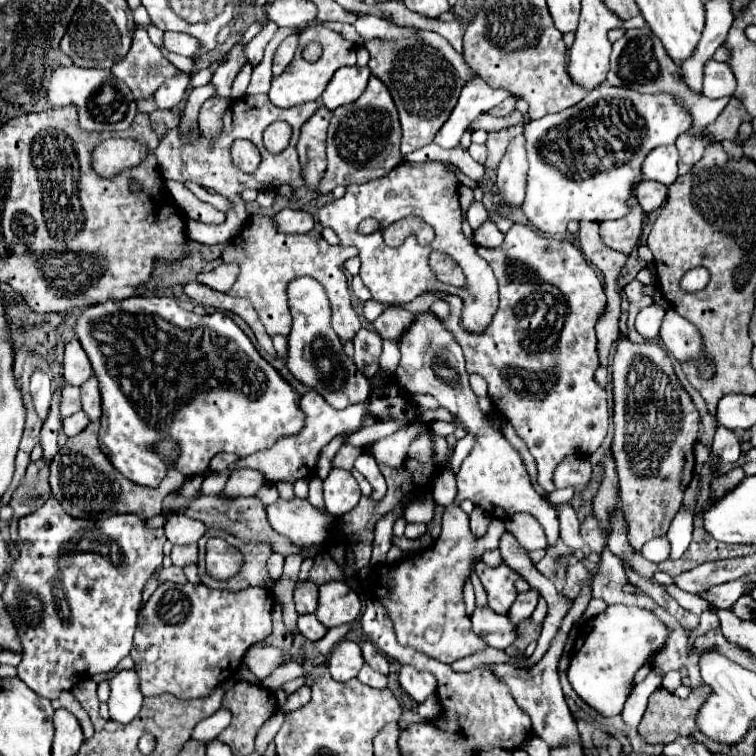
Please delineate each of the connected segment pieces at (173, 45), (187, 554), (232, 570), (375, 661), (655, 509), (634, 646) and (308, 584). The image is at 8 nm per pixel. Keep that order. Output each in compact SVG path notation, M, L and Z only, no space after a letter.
M165 33L165 49L183 57L193 57L199 49L199 41L187 33Z
M175 545L171 551L171 561L177 567L183 567L187 563L195 563L197 561L197 545Z
M219 537L207 541L207 573L213 579L225 581L235 577L243 567L243 559L243 553L227 541Z
M365 641L365 643L361 643L361 649L363 649L363 659L369 667L373 667L375 671L379 671L383 675L389 675L389 661L379 647L375 647L371 641Z
M621 337L615 357L613 357L613 395L615 395L615 437L613 437L613 457L619 475L621 489L621 509L627 513L627 537L635 551L659 535L665 535L669 523L679 511L685 489L695 475L695 453L693 445L699 431L699 413L691 397L683 391L681 383L673 373L669 357L657 345L635 345Z
M609 605L601 615L589 619L585 627L579 627L579 635L575 639L575 649L571 655L571 663L567 669L567 679L575 693L597 713L603 717L619 715L625 699L631 693L633 687L633 675L643 665L647 657L657 653L667 639L665 625L647 609L629 607L629 605Z
M297 581L295 585L295 607L299 615L313 613L317 607L317 585L313 581Z

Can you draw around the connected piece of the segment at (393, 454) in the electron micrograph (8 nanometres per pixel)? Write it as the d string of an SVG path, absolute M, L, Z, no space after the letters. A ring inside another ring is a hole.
M397 431L397 433L377 441L375 451L373 451L375 461L383 463L391 469L401 467L403 461L405 461L407 443L411 443L411 435L415 435L415 431Z

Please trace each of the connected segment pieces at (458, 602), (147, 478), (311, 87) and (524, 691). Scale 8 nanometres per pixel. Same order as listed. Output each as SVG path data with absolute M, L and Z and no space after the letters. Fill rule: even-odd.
M455 491L447 495L447 505L443 505L443 529L431 549L411 553L395 565L385 563L381 567L371 567L367 581L371 595L377 597L389 613L399 645L415 647L443 663L453 663L487 647L485 641L473 633L471 621L465 613L463 579L469 577L471 561L481 559L485 549L499 547L499 539L505 533L503 521L491 519L487 533L481 539L473 539L469 515L461 511L461 507L451 507L451 499L455 499Z
M127 297L123 301L107 301L107 303L101 303L101 305L93 305L89 309L85 309L81 313L81 317L77 319L75 323L75 335L77 339L81 341L85 353L89 355L89 361L93 365L93 371L99 379L99 385L101 385L101 399L103 399L103 415L101 415L101 431L99 431L99 445L101 445L101 451L109 457L109 461L113 463L113 467L123 475L127 477L129 481L137 483L137 485L147 485L147 487L157 487L161 483L161 479L167 475L169 467L173 465L177 471L181 471L185 477L191 477L191 475L201 475L203 471L207 471L209 467L209 461L217 455L217 453L235 453L239 459L243 457L249 457L257 451L267 451L271 449L279 439L283 437L289 437L289 435L297 435L301 433L303 425L305 425L305 413L299 405L299 393L297 389L285 381L281 377L281 373L269 363L265 361L259 351L253 347L251 339L239 329L239 325L235 325L235 321L221 313L221 311L215 311L211 315L205 315L205 317L199 317L195 313L189 313L189 311L183 311L179 307L179 303L175 301L175 297ZM165 439L171 439L177 443L179 447L179 455L175 461L167 461L159 455L157 451L157 443L159 441L165 441Z
M311 27L303 33L299 33L299 49L295 53L295 59L289 63L289 67L279 75L279 77L273 77L271 81L271 91L269 91L269 99L275 107L281 107L281 109L287 109L287 107L295 107L295 105L301 105L301 103L307 103L307 101L315 101L321 97L321 93L325 91L329 79L333 77L333 73L343 67L343 65L349 65L349 63L355 63L355 43L343 39L339 33L335 31L329 31L325 27ZM311 41L317 41L321 43L323 47L323 53L321 57L315 61L315 63L309 63L303 59L303 47Z
M587 585L587 587L583 587L583 591L577 595L573 607L571 607L569 613L565 615L559 633L555 635L555 639L553 639L551 645L549 645L549 651L547 651L545 657L543 657L539 663L535 663L533 667L515 667L515 665L509 665L509 663L487 665L487 667L491 667L491 671L495 673L495 677L501 679L501 681L509 687L509 691L511 691L515 703L531 717L535 735L539 735L547 745L567 745L567 743L579 743L579 741L581 741L579 731L577 731L577 723L575 723L575 719L571 717L571 711L569 711L569 707L567 707L565 695L563 695L561 685L559 685L557 661L559 661L559 657L561 657L561 653L563 653L563 645L565 645L565 639L567 639L567 633L569 633L573 621L577 621L577 619L581 617L581 613L585 611L589 599L591 599L591 587Z

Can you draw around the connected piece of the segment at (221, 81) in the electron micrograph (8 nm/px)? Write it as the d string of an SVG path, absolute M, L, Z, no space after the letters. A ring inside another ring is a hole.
M235 45L229 53L229 59L219 65L219 69L211 79L211 85L215 87L215 97L225 97L225 99L231 97L231 83L245 61L247 59L243 55L243 45Z

